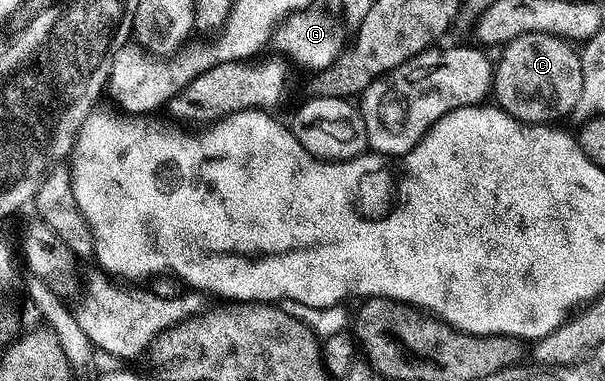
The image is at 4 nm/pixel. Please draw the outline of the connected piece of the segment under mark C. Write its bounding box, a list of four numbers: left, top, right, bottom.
[492,34,583,123]

